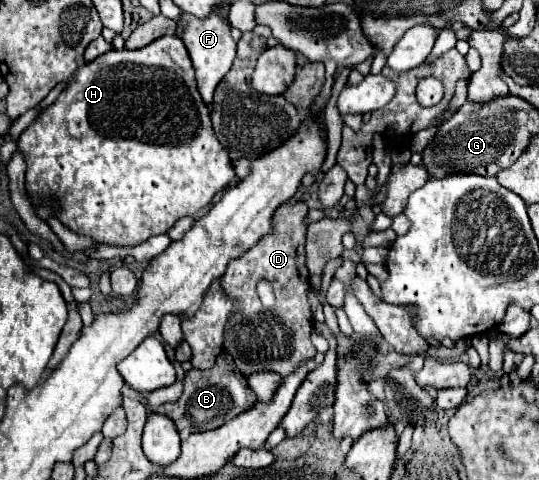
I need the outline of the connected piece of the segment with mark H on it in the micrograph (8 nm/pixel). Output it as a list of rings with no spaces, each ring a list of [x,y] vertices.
[[[164,35],[156,41],[152,41],[152,45],[146,45],[136,51],[110,49],[108,53],[104,53],[104,55],[96,57],[94,61],[86,63],[84,67],[80,67],[74,75],[74,81],[60,93],[60,97],[48,109],[44,109],[40,113],[40,117],[28,129],[24,129],[24,133],[18,139],[18,149],[22,149],[26,163],[28,163],[26,189],[38,197],[48,195],[48,193],[60,197],[62,211],[58,213],[58,219],[66,227],[70,227],[72,231],[76,231],[80,235],[92,237],[96,243],[106,243],[106,245],[116,245],[116,247],[134,247],[134,245],[144,243],[152,235],[168,233],[180,217],[194,215],[196,211],[206,207],[214,199],[214,195],[224,191],[236,177],[228,151],[220,145],[220,141],[214,133],[214,127],[210,121],[210,109],[208,109],[208,105],[204,105],[204,101],[196,89],[194,67],[188,57],[188,51],[186,51],[182,39],[176,35],[172,35],[172,37]]]

